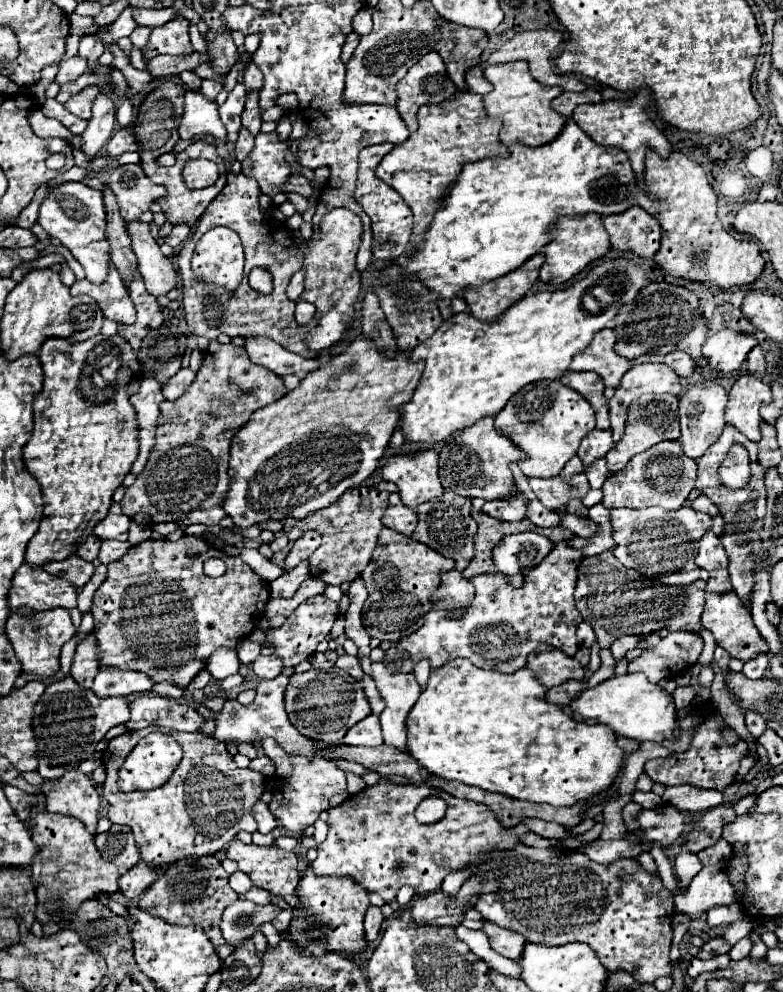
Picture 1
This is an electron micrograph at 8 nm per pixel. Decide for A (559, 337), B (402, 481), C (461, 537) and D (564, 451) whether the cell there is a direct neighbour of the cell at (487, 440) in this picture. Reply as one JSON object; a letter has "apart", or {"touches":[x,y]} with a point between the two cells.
{"A":{"touches":[468,426]},"B":{"touches":[438,472]},"C":{"touches":[464,496]},"D":{"touches":[510,440]}}

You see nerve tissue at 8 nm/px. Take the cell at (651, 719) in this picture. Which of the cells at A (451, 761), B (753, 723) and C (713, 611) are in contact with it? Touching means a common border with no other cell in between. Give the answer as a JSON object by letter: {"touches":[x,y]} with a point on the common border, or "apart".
{"A":{"touches":[604,724]},"B":"apart","C":"apart"}

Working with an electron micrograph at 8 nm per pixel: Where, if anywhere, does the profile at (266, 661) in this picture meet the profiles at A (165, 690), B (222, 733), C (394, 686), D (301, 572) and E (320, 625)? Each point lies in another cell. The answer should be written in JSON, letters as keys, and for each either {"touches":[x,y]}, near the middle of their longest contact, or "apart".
{"A":"apart","B":{"touches":[271,678]},"C":"apart","D":"apart","E":{"touches":[280,658]}}

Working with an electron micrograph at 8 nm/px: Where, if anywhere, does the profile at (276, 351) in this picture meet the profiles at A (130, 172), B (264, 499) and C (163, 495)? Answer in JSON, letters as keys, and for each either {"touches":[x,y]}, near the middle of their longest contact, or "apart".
{"A":"apart","B":{"touches":[312,370]},"C":{"touches":[260,364]}}

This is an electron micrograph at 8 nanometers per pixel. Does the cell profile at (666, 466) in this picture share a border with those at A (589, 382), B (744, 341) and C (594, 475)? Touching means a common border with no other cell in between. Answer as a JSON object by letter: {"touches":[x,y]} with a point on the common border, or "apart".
{"A":"apart","B":"apart","C":{"touches":[604,482]}}

